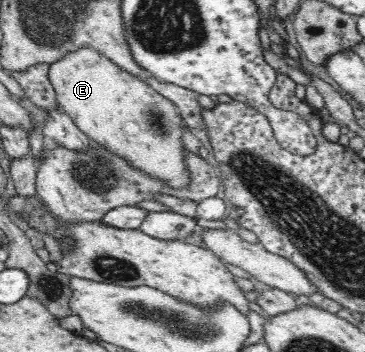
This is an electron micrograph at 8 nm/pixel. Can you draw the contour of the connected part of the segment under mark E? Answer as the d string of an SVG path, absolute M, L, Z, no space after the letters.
M90 46L54 60L48 66L48 78L57 102L86 136L170 187L189 184L182 145L184 129L180 126L183 118L172 101Z

